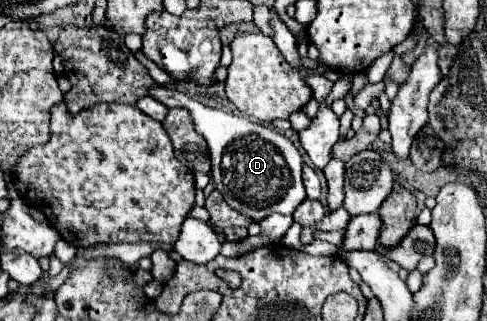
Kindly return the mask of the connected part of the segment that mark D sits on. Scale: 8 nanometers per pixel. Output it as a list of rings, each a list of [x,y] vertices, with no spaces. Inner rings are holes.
[[[156,84],[154,88],[150,88],[150,92],[158,102],[166,104],[168,108],[186,108],[190,110],[190,114],[194,116],[194,124],[196,124],[196,132],[200,136],[204,136],[204,140],[208,142],[210,148],[210,158],[212,158],[212,178],[216,188],[222,192],[224,200],[238,212],[250,216],[254,222],[260,222],[262,218],[270,216],[272,212],[278,214],[292,214],[298,204],[306,198],[304,194],[304,184],[302,184],[302,156],[298,152],[298,148],[278,130],[270,128],[270,126],[262,126],[256,122],[250,122],[244,116],[234,116],[234,114],[226,114],[222,110],[204,106],[196,100],[192,100],[190,96],[172,90],[172,88],[164,88],[160,84]]]

